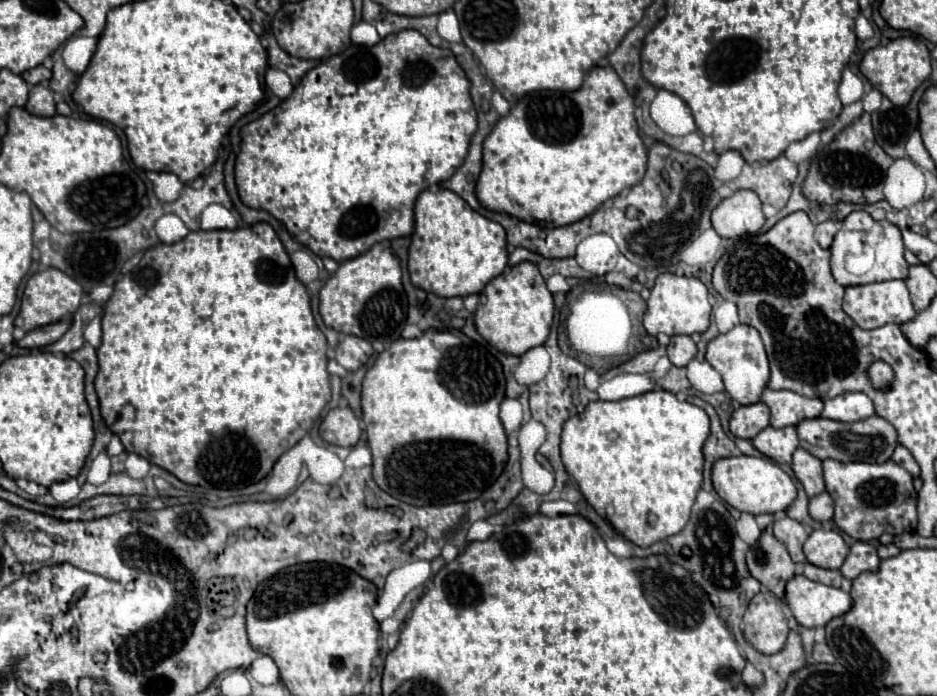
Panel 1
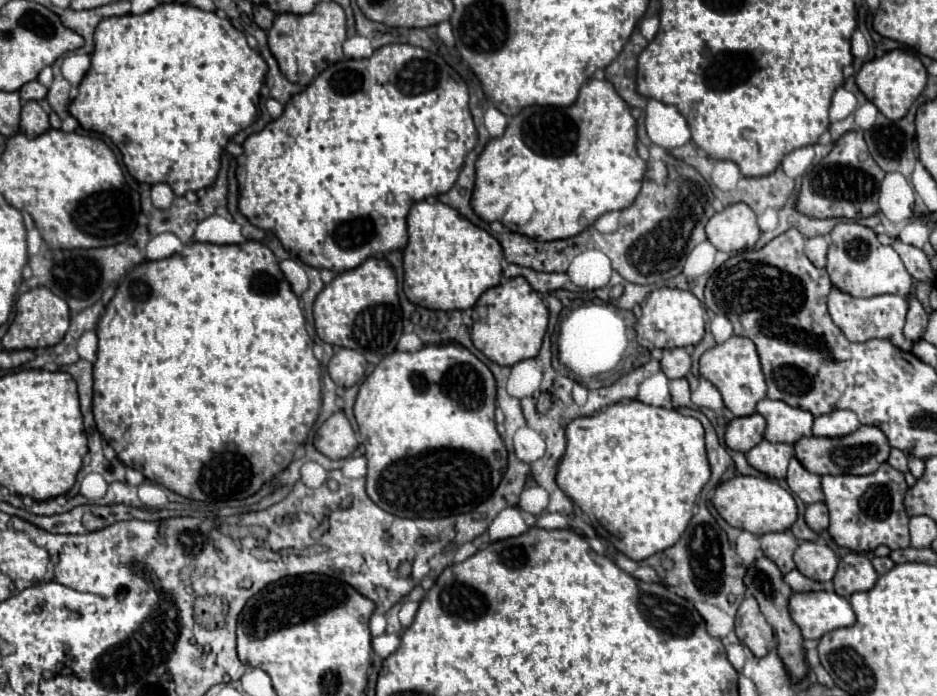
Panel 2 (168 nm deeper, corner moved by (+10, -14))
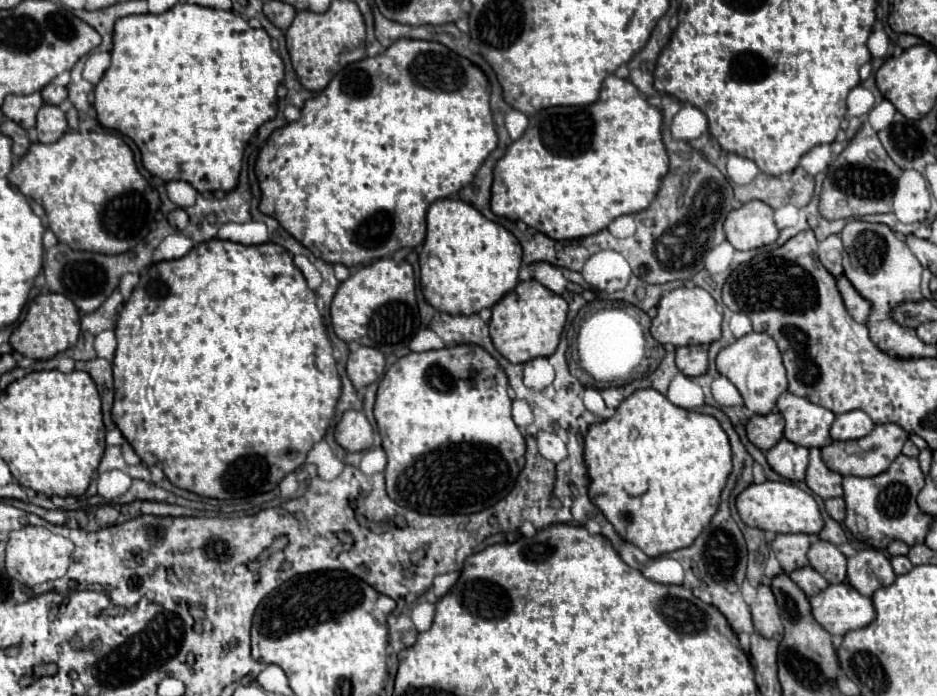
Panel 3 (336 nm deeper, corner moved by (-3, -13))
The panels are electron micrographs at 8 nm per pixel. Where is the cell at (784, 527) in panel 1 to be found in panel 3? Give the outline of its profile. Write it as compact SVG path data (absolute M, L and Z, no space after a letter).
M777 535L771 543L773 553L777 555L777 561L781 563L785 573L791 573L799 567L809 565L807 561L807 551L811 547L811 537L809 535Z

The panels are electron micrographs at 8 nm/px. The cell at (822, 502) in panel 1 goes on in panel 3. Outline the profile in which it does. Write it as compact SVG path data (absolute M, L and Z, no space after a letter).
M841 497L827 499L827 501L825 501L825 511L827 511L829 517L833 517L837 523L843 523L843 519L845 519L845 501L843 501Z

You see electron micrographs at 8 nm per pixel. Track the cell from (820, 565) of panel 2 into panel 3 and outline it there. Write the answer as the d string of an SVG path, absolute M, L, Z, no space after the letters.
M817 541L811 545L809 565L829 583L843 583L847 579L847 559L829 541Z

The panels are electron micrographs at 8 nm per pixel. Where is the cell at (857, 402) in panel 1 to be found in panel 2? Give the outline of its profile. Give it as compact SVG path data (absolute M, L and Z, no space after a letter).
M834 410L814 420L814 436L824 436L824 438L848 436L858 426L860 422L852 410Z

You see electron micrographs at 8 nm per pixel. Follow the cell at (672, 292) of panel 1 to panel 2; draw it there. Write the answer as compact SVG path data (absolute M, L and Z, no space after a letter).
M658 288L642 302L642 316L636 322L636 334L638 344L648 350L698 344L704 338L704 332L704 308L700 300L688 290Z

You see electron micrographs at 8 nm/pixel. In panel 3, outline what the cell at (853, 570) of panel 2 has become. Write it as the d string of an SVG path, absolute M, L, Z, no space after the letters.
M861 549L847 563L847 579L859 593L871 597L879 587L891 585L895 573L883 551Z

